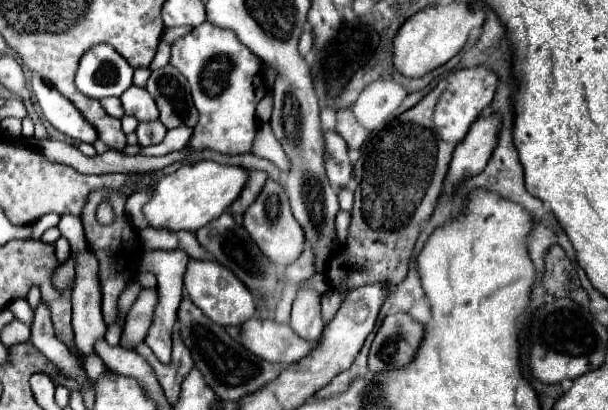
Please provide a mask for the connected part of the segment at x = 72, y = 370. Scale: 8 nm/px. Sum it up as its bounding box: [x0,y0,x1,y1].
[32,300,88,384]

